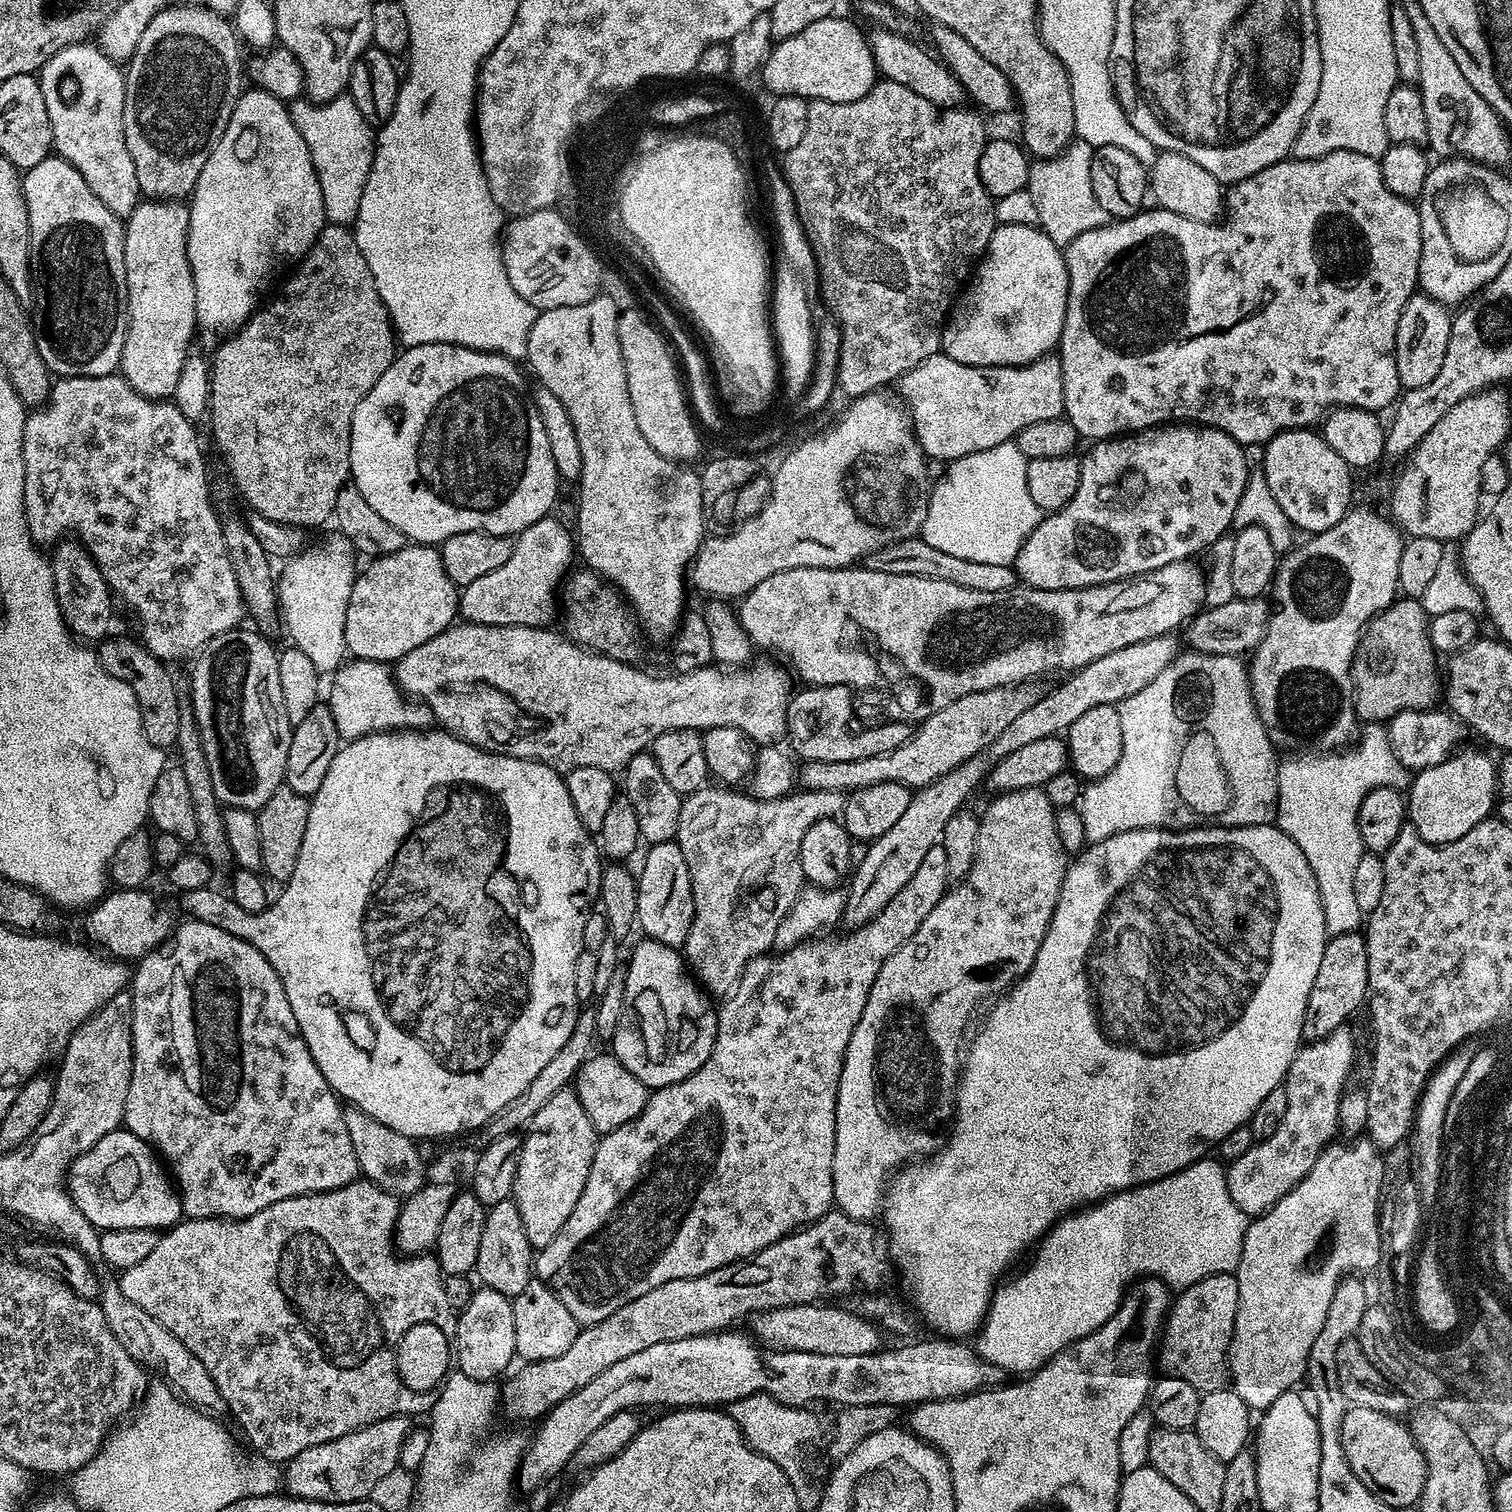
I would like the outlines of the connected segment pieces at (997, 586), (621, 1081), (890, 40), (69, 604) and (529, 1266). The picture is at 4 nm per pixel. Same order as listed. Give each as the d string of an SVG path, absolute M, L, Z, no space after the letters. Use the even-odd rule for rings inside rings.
M919 538L898 540L887 544L878 552L867 557L867 567L878 572L894 574L914 574L922 578L934 578L942 582L954 582L954 586L966 586L966 590L1006 590L1017 587L1018 577L1012 564L995 564L994 562L970 562L966 558L954 558L954 554L946 554L930 546L930 542Z
M589 1055L584 1064L577 1069L574 1091L578 1100L582 1102L582 1110L586 1110L597 1133L603 1134L618 1130L618 1126L622 1126L640 1115L648 1101L650 1089L629 1070L626 1070L626 1066L615 1055L596 1055Z
M879 26L867 33L868 45L872 47L872 57L876 63L877 73L883 79L898 82L898 86L906 86L906 90L914 90L914 94L922 94L926 102L934 102L939 108L958 108L965 103L966 93L962 82L937 58L927 47L919 48L915 39L901 36L899 32Z
M75 539L72 540L58 545L56 553L51 553L50 556L58 606L68 624L68 630L73 636L84 642L99 642L113 635L112 604L114 605L114 597L104 580L104 575L100 573L96 561L88 553L88 549Z
M509 1198L491 1205L487 1209L482 1226L482 1242L478 1246L475 1275L480 1275L479 1283L506 1297L522 1294L526 1282L534 1278L534 1249L526 1238L522 1226L522 1214L518 1214L515 1200Z

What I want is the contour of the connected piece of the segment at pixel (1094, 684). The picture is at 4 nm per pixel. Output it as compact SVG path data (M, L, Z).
M1155 636L1142 642L1134 642L1130 646L1122 646L1122 650L1114 650L1114 654L1106 654L1094 662L1081 668L1079 672L1071 673L1053 692L1045 691L1038 702L1030 706L1030 710L1022 710L1010 726L1006 726L989 742L987 748L979 756L971 756L954 770L942 774L934 782L924 788L916 788L910 798L910 806L902 813L902 818L886 830L877 840L871 841L864 852L864 857L859 857L854 871L847 885L848 896L844 900L844 915L842 924L845 929L861 928L870 922L902 886L914 876L922 858L934 847L941 843L946 822L956 811L963 809L964 804L979 784L985 783L986 777L992 767L1006 754L1014 754L1014 750L1026 746L1026 742L1034 742L1038 738L1048 738L1057 734L1067 733L1068 728L1080 717L1083 712L1090 710L1090 706L1102 704L1119 705L1120 701L1130 698L1142 690L1151 680L1156 678L1171 660L1175 660L1182 651L1182 645L1175 640L1176 636Z

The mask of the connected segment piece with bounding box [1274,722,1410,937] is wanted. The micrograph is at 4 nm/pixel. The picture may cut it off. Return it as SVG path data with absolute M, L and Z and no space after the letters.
M1380 722L1365 723L1351 750L1289 756L1292 756L1289 760L1281 759L1276 769L1278 798L1274 823L1295 842L1302 854L1306 854L1306 862L1310 862L1310 870L1314 870L1325 933L1333 937L1357 931L1362 924L1362 914L1354 899L1354 873L1358 858L1366 851L1356 825L1358 810L1370 790L1407 785L1409 769L1398 762L1390 746L1387 727Z

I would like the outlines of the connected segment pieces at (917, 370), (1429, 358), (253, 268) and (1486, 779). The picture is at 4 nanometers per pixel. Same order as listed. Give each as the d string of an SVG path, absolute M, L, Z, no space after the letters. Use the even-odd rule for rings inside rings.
M943 351L935 352L930 358L922 358L918 366L914 366L908 372L903 372L899 376L898 386L900 386L899 399L906 409L908 419L912 425L912 431L916 433L916 439L920 442L920 448L924 451L925 457L933 460L943 460L951 462L962 458L966 454L974 454L978 450L990 450L999 444L1007 444L1023 428L1030 426L1034 422L1046 422L1046 418L1058 418L1064 416L1064 391L1062 390L1062 366L1060 357L1056 354L1049 354L1032 364L1019 364L1017 368L975 368L962 362L954 362L954 358L944 355Z
M1413 294L1402 310L1396 335L1396 365L1401 389L1426 386L1438 374L1442 358L1446 358L1446 342L1450 342L1452 316L1445 305L1423 294Z
M259 86L247 89L234 106L218 146L206 158L188 204L188 261L196 291L196 323L201 334L205 332L203 340L214 346L221 338L239 332L261 303L260 295L276 271L303 260L325 223L322 186L318 186L310 150L294 126L291 111L274 93Z
M1467 748L1453 752L1438 766L1422 769L1407 789L1407 819L1410 827L1426 842L1458 842L1458 838L1470 834L1474 826L1493 815L1498 800L1497 761L1492 761L1484 752Z

